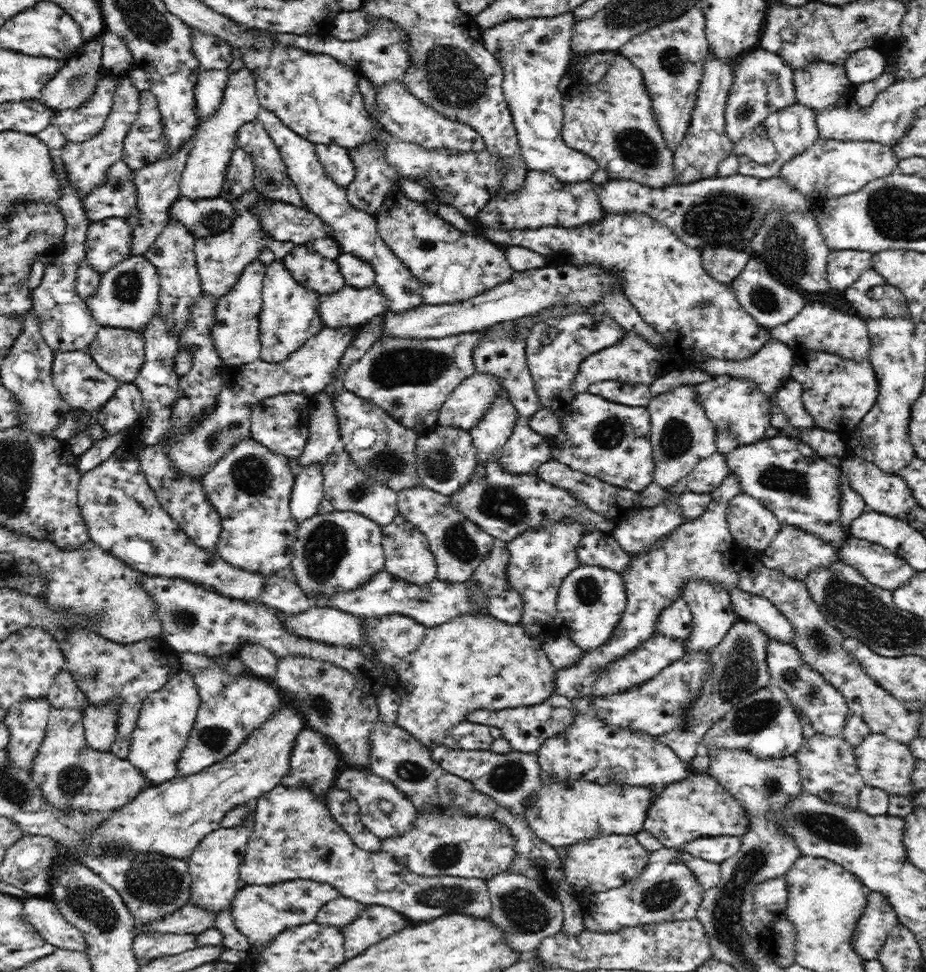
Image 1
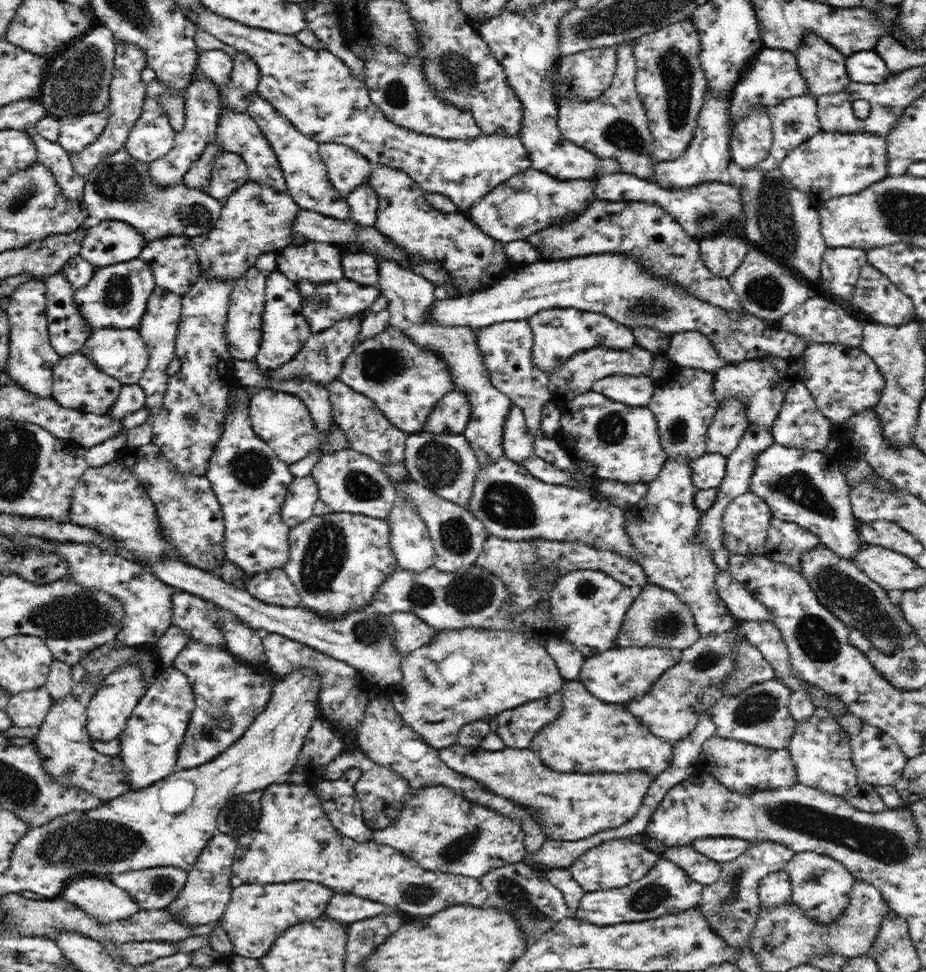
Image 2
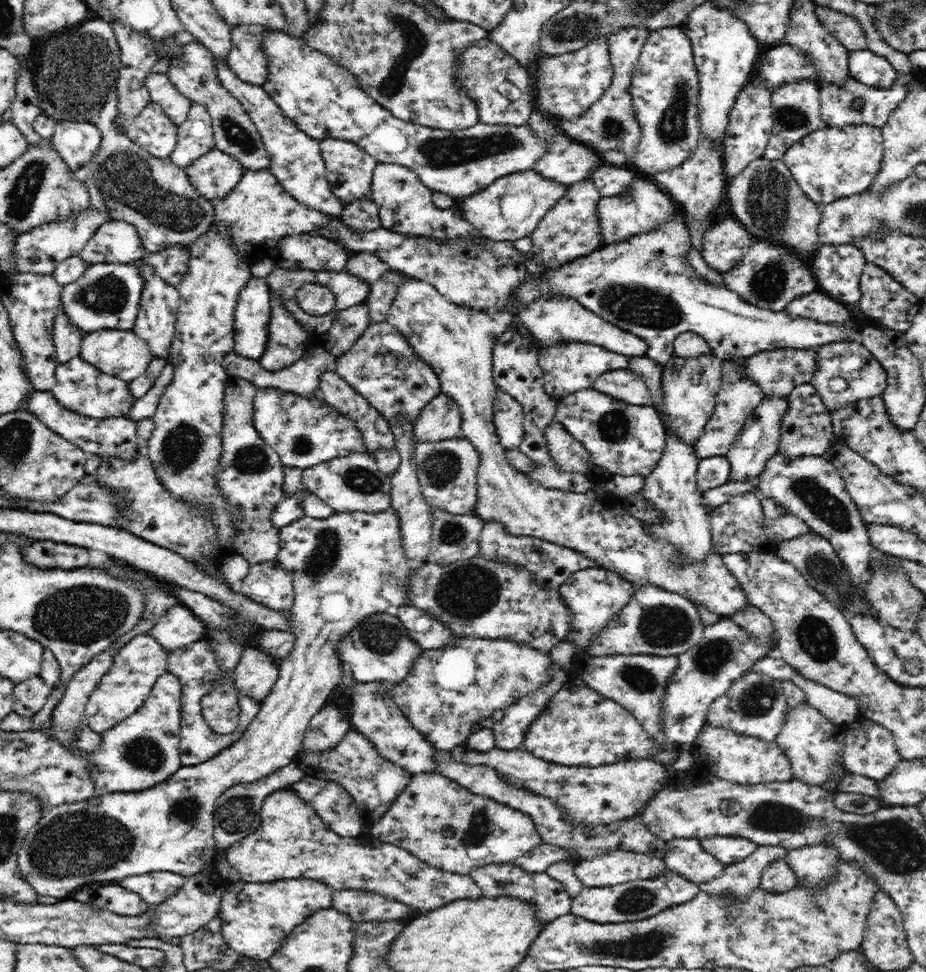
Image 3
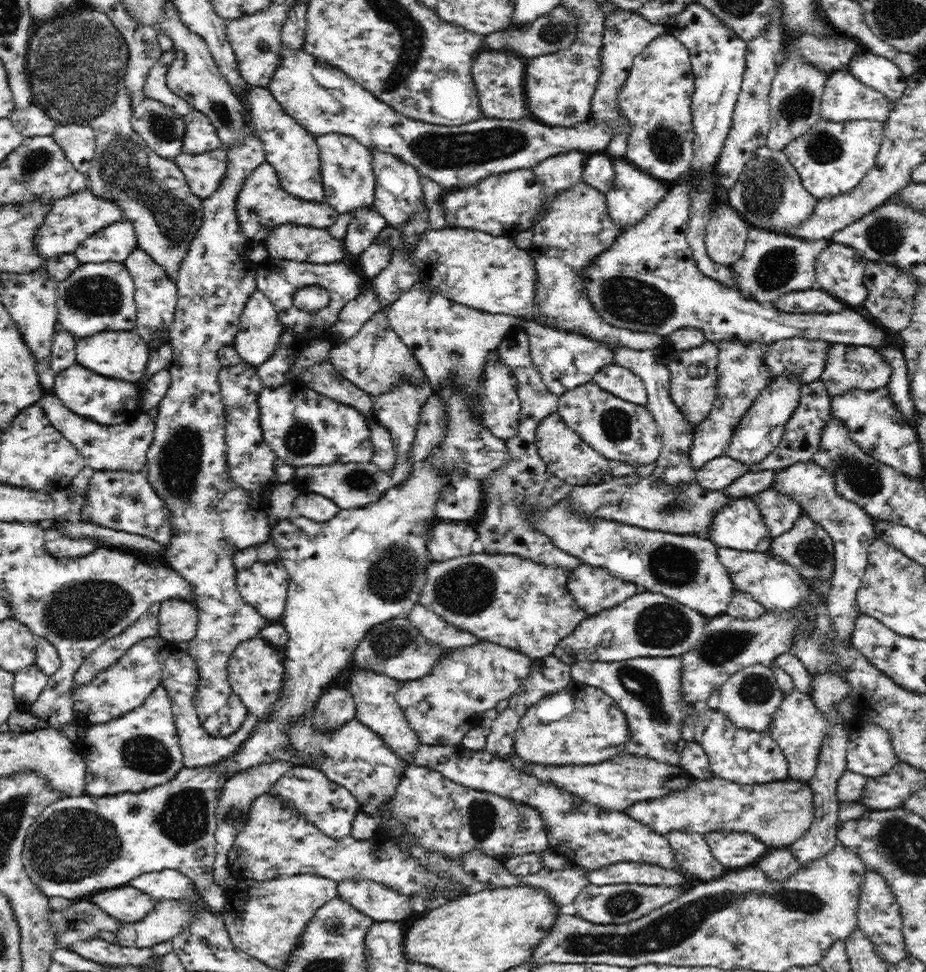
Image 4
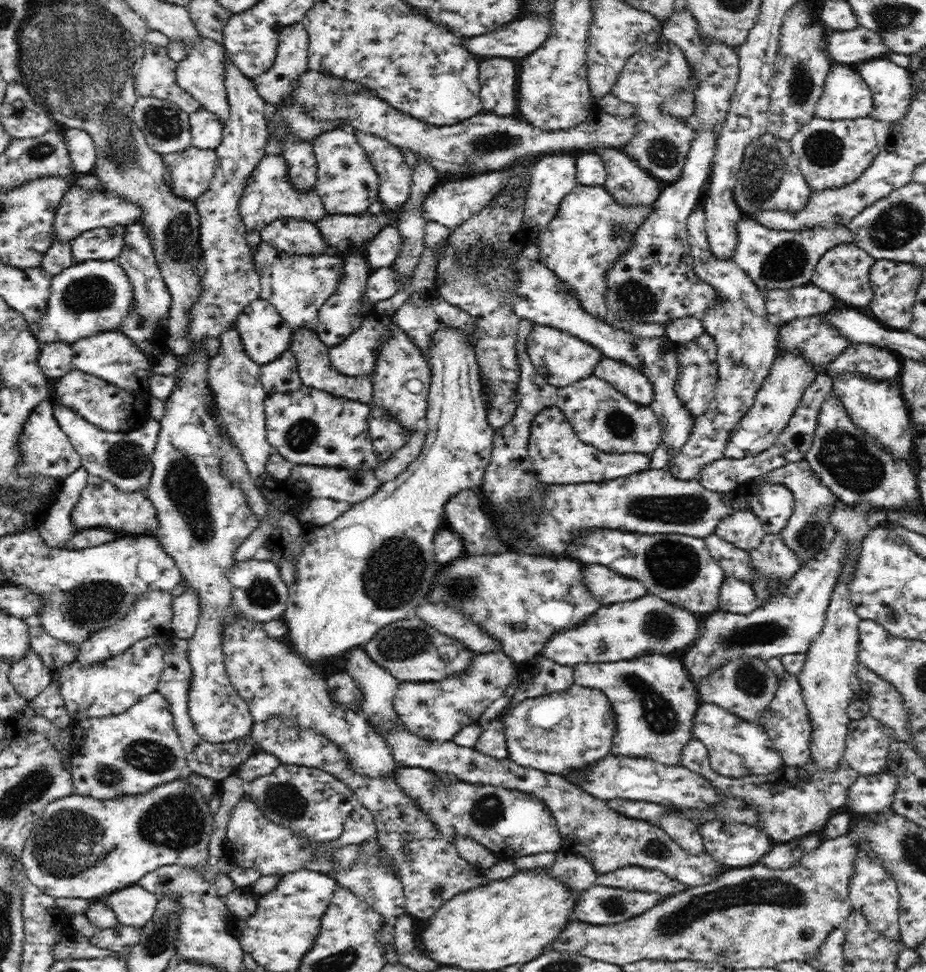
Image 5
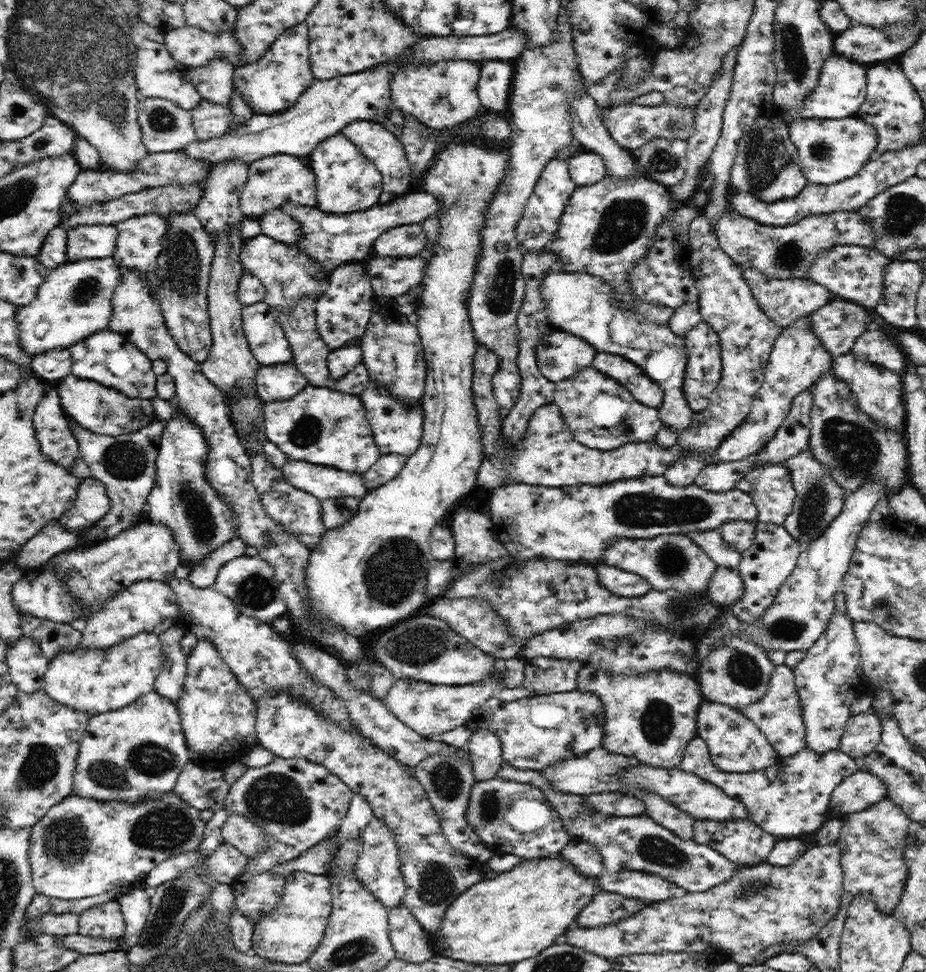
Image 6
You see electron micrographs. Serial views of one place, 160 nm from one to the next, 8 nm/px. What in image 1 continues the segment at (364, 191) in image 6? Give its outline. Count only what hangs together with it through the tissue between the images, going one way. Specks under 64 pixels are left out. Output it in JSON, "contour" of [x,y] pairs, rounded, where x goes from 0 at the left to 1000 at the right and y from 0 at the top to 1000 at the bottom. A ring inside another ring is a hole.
{"contour":[[[344,148],[342,156],[349,172],[359,185],[365,191],[374,194],[384,183],[386,178],[378,154],[363,149]]]}

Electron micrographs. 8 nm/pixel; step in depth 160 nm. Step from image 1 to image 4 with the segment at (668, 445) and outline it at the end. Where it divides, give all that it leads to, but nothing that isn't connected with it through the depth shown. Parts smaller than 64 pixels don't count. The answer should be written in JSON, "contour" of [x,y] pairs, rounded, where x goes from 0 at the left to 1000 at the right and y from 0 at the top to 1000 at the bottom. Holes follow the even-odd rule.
{"contour":[[[762,350],[757,356],[744,360],[729,360],[724,363],[726,383],[724,404],[739,429],[752,438],[762,431],[774,409],[775,358],[772,352]]]}

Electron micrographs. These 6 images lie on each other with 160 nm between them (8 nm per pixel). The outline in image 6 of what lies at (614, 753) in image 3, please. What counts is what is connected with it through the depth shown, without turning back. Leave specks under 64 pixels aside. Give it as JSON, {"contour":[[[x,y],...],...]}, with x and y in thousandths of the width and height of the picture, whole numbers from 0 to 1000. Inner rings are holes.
{"contour":[[[537,706],[529,718],[510,730],[501,748],[509,754],[527,751],[538,758],[543,784],[562,792],[583,792],[605,780],[613,780],[618,774],[631,776],[633,772],[649,767],[650,723],[639,713],[596,713],[565,717],[553,722],[540,718]]]}

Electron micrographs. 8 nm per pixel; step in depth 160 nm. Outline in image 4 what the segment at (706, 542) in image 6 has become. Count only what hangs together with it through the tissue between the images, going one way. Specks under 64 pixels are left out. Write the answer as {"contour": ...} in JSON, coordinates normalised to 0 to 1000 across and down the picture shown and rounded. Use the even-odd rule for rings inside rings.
{"contour":[[[775,562],[773,570],[775,576],[784,583],[792,603],[810,610],[812,615],[823,620],[828,628],[853,628],[873,615],[867,593],[848,577],[832,575],[827,573],[827,569],[785,562]]]}

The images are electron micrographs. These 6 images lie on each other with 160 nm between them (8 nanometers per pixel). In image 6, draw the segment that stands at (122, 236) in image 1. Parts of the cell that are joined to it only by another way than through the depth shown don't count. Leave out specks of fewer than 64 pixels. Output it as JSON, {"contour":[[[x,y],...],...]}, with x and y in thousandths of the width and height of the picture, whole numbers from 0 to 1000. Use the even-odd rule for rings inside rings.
{"contour":[[[84,228],[82,233],[71,235],[71,265],[82,270],[89,266],[106,266],[122,263],[125,255],[124,231],[93,230]]]}

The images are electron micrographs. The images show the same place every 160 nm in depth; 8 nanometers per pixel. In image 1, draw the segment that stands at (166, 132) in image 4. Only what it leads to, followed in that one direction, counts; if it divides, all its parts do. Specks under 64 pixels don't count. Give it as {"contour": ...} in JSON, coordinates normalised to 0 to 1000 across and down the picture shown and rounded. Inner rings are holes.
{"contour":[[[162,92],[153,94],[150,106],[151,115],[134,143],[131,162],[147,176],[184,157],[168,98]]]}

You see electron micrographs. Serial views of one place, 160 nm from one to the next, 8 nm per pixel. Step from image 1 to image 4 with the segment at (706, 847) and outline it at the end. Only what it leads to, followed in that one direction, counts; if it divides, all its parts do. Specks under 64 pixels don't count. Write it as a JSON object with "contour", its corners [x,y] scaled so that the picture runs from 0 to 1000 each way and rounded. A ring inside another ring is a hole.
{"contour":[[[768,855],[762,858],[761,866],[771,884],[784,895],[803,894],[815,891],[832,874],[832,870],[821,865],[816,859],[807,855]]]}

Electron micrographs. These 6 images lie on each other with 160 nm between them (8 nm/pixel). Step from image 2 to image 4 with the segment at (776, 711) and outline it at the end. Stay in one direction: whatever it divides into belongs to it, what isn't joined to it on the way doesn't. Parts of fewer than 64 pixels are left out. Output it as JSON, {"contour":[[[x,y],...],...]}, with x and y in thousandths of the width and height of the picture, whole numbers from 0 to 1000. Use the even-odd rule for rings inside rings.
{"contour":[[[816,681],[797,687],[778,706],[773,706],[762,720],[762,726],[783,733],[786,739],[799,749],[823,753],[829,751],[829,743],[846,716],[847,711],[836,698],[832,686]]]}

